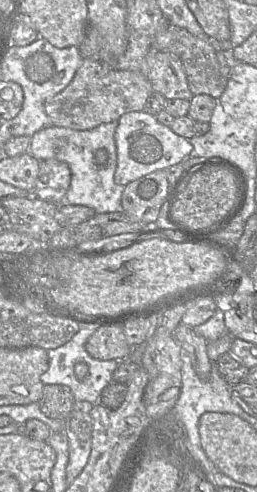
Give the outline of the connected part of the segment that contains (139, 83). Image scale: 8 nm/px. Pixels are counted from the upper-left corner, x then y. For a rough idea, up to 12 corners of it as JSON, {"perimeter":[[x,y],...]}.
{"perimeter":[[83,58],[45,102],[53,126],[90,130],[143,111],[137,70]]}

